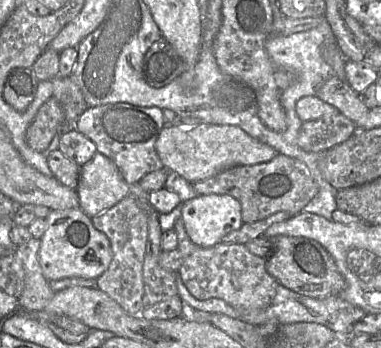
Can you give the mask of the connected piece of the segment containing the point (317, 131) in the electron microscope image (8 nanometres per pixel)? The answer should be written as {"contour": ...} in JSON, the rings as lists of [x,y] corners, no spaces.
{"contour":[[[341,113],[303,122],[297,144],[308,152],[326,152],[356,132],[356,124]]]}

